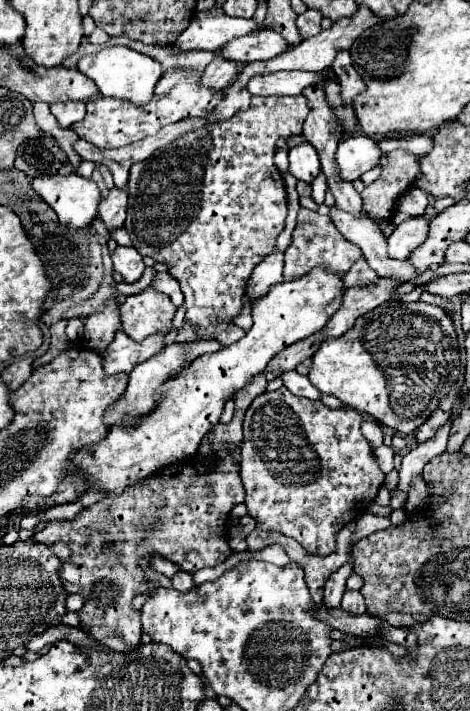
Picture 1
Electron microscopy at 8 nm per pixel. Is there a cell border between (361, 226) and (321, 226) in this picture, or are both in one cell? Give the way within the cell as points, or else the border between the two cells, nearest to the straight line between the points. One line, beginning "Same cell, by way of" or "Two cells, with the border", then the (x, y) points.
Two cells, with the border (329, 216), (338, 228), (338, 231), (348, 241), (355, 243), (363, 253), (363, 256)

